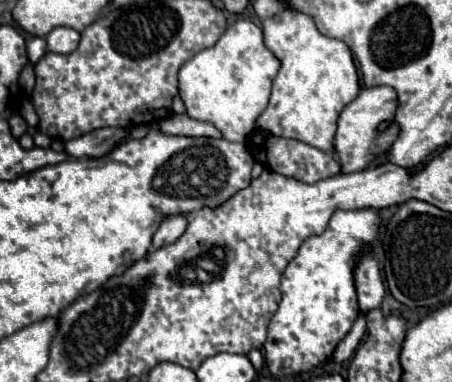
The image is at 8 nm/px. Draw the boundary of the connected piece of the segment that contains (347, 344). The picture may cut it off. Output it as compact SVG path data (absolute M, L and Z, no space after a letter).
M361 314L361 316L355 320L351 332L337 344L337 348L335 348L335 352L333 352L333 360L335 360L335 362L345 362L345 360L349 360L349 358L353 356L355 348L359 346L363 334L365 334L365 318L363 318L363 314Z

